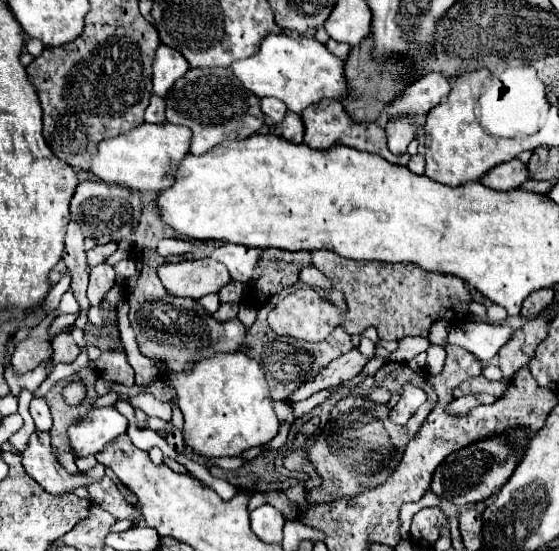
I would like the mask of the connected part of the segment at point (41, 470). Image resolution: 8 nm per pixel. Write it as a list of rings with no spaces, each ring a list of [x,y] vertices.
[[[33,433],[27,449],[23,451],[23,467],[25,471],[51,495],[61,497],[77,487],[87,487],[91,483],[103,479],[103,465],[97,465],[84,473],[67,473],[57,459],[51,455],[49,433]]]

